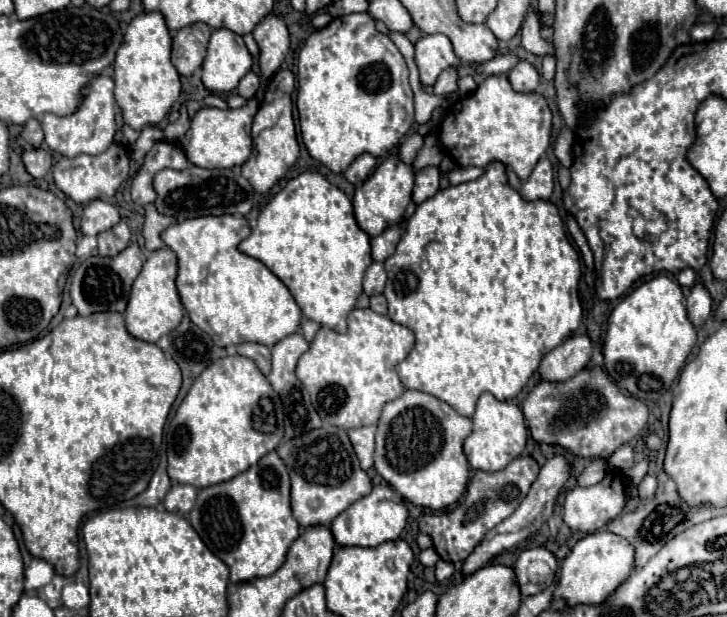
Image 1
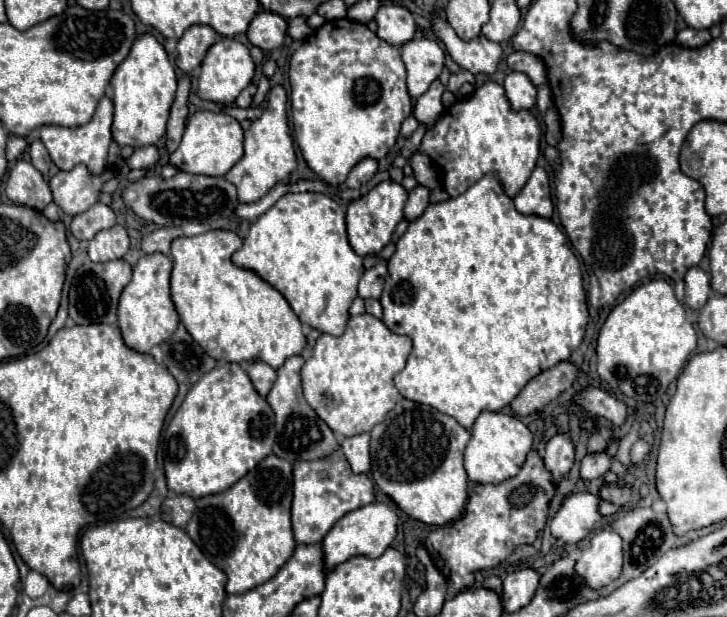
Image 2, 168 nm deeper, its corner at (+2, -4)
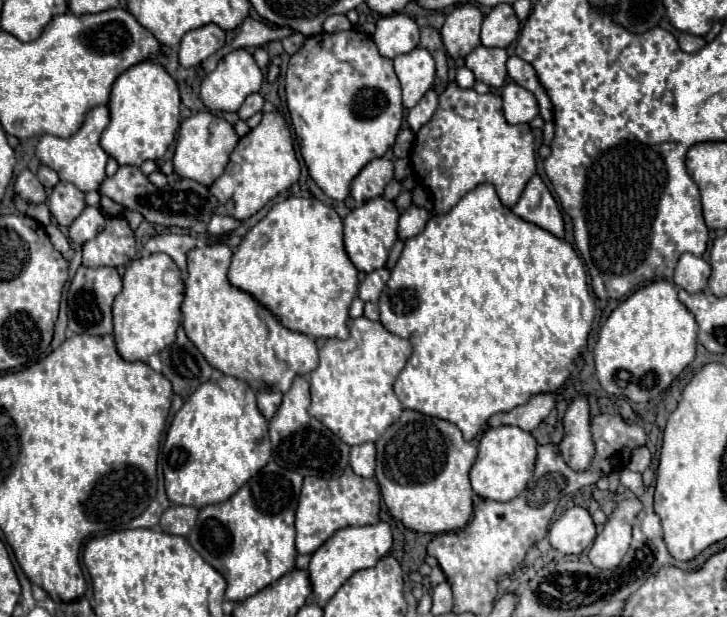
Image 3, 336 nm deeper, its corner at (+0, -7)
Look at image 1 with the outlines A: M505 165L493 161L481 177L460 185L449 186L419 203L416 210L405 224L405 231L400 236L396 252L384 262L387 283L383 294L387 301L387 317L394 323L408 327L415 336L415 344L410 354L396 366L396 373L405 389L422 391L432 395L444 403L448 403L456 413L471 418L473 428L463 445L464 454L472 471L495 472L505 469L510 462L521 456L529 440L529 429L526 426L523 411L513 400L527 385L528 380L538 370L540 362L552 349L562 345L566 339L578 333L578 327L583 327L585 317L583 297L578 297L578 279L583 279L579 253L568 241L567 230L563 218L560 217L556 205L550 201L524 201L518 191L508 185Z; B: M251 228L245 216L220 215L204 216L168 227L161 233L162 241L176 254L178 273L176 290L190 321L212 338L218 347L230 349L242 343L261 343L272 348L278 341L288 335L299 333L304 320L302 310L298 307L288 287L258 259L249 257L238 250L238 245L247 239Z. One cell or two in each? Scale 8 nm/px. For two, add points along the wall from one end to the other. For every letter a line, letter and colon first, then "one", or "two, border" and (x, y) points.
A: two, border (510, 400), (499, 400), (493, 394), (485, 392), (477, 400), (471, 418)
B: one

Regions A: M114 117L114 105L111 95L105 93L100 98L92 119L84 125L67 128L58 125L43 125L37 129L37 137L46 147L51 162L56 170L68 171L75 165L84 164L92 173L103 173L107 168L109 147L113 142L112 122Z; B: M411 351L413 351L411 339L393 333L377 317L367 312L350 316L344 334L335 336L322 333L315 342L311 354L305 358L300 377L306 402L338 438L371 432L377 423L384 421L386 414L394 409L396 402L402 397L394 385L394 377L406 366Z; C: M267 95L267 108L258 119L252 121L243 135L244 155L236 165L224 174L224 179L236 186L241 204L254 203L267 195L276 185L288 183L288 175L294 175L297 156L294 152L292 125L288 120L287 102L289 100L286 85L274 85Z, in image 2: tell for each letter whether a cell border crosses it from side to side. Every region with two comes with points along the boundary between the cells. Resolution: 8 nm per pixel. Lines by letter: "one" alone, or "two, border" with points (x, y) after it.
A: one
B: one
C: one

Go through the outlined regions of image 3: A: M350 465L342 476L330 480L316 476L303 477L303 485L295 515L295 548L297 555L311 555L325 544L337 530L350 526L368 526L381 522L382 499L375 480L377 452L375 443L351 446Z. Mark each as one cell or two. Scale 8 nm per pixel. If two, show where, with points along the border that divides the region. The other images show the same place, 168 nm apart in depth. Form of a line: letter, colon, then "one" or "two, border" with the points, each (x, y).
A: two, border (349, 467), (358, 475), (374, 477)

